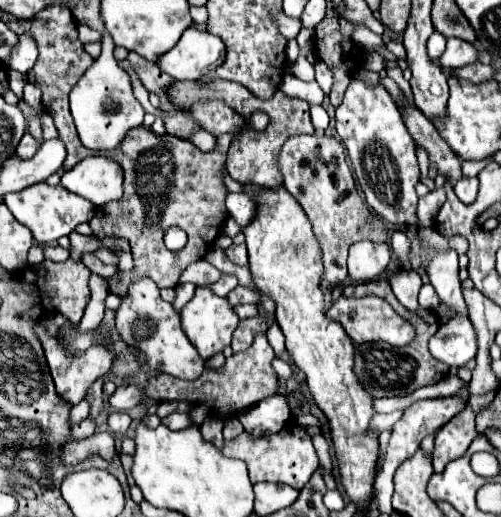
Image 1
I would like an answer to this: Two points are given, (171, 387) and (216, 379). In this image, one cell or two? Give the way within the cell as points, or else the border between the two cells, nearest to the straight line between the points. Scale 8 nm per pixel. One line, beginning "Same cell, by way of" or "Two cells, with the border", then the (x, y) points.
Same cell, by way of (200, 382), (212, 377)

